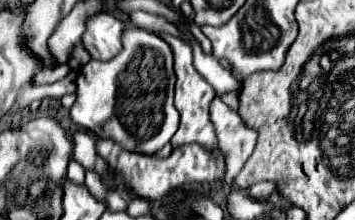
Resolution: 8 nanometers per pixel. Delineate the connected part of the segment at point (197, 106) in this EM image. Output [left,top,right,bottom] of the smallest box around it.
[155,31,219,147]

